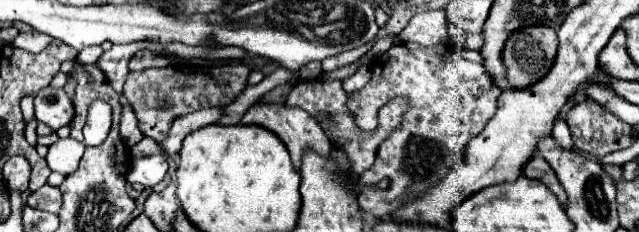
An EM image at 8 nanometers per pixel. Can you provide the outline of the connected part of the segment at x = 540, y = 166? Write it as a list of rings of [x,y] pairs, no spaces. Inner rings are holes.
[[[536,154],[536,156],[526,164],[526,168],[524,168],[524,176],[534,178],[534,180],[542,180],[542,182],[554,192],[554,196],[560,200],[562,206],[568,204],[568,198],[566,198],[564,188],[560,186],[558,178],[556,178],[556,172],[548,166],[548,162],[546,162],[540,154]]]

